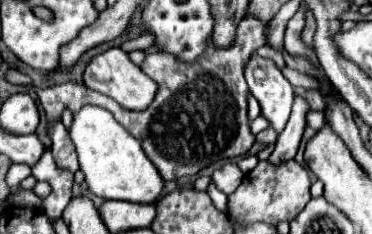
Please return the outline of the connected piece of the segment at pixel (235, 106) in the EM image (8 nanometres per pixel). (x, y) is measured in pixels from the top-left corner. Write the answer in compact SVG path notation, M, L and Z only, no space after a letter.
M247 16L239 22L235 44L231 44L231 48L215 48L211 38L207 40L205 54L191 64L183 64L183 60L167 52L147 54L141 68L159 84L159 92L145 112L127 112L108 96L75 82L57 84L43 90L35 88L35 94L39 96L49 120L61 118L65 106L69 106L71 112L85 104L107 108L111 114L115 114L117 122L141 142L143 152L155 164L163 180L175 180L181 176L193 176L211 162L241 156L253 146L255 136L249 130L247 118L249 88L243 68L251 58L251 52L263 44L265 24L253 16Z

